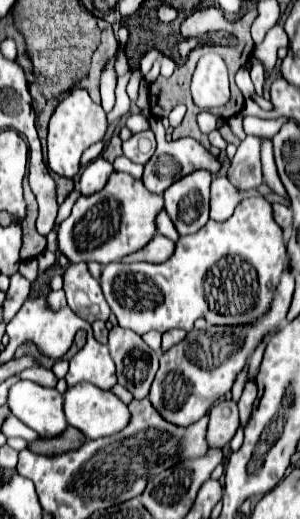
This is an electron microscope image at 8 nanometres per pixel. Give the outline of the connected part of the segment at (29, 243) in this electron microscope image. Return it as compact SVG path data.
M27 162L27 172L25 172L25 177L23 179L23 194L27 204L27 215L22 222L23 242L20 256L23 260L29 260L29 258L39 256L39 254L46 249L47 244L46 237L39 234L36 229L38 206L35 196L29 186L28 166Z

